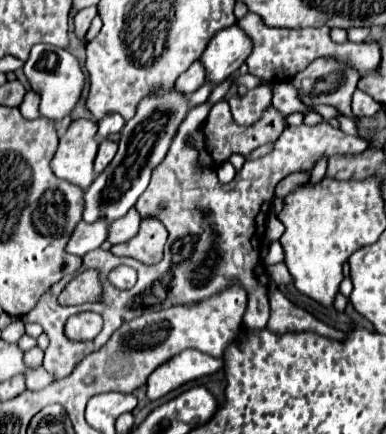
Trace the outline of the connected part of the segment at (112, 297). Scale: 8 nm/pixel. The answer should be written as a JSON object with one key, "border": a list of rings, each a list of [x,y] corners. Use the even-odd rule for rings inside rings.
{"border":[[[200,104],[188,110],[166,158],[160,162],[160,166],[154,168],[148,188],[136,202],[136,210],[140,214],[156,214],[164,222],[166,230],[170,230],[162,262],[146,266],[132,258],[118,258],[102,248],[92,250],[84,256],[82,266],[84,270],[94,268],[100,272],[100,282],[104,286],[98,302],[86,302],[80,306],[60,306],[58,296],[70,280],[70,276],[66,276],[56,286],[52,286],[48,294],[44,294],[36,308],[22,317],[25,324],[38,323],[48,334],[50,346],[46,348],[42,366],[54,378],[68,376],[86,354],[104,346],[110,334],[118,330],[124,322],[130,322],[132,318],[142,316],[146,312],[206,300],[210,296],[220,294],[234,282],[240,282],[248,294],[248,306],[242,316],[242,324],[246,328],[264,328],[268,322],[270,306],[268,274],[260,262],[260,244],[265,235],[265,222],[276,196],[276,184],[292,172],[310,172],[318,160],[332,158],[332,154],[362,154],[368,148],[368,142],[364,138],[348,136],[342,130],[332,128],[326,120],[316,126],[286,126],[282,136],[276,140],[272,154],[246,162],[232,182],[222,184],[214,168],[206,168],[200,164],[198,150],[192,146],[190,140],[190,134],[196,130],[196,124],[202,124],[208,112],[210,104]],[[120,264],[128,264],[138,270],[138,282],[130,290],[116,290],[106,282],[106,272]],[[84,310],[98,312],[104,318],[104,328],[94,340],[74,342],[66,338],[64,324],[72,314]]]}

